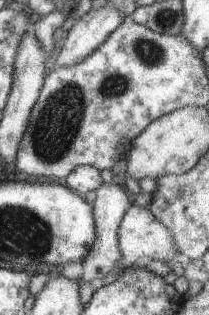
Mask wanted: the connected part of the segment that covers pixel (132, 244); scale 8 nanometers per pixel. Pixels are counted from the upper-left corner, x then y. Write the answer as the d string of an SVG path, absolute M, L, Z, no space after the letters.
M133 204L127 210L127 214L123 216L121 225L118 230L119 251L121 252L121 265L127 268L132 265L137 265L141 260L167 262L169 268L175 275L183 276L183 267L185 260L177 249L177 242L173 238L173 232L164 226L148 208L139 207Z

